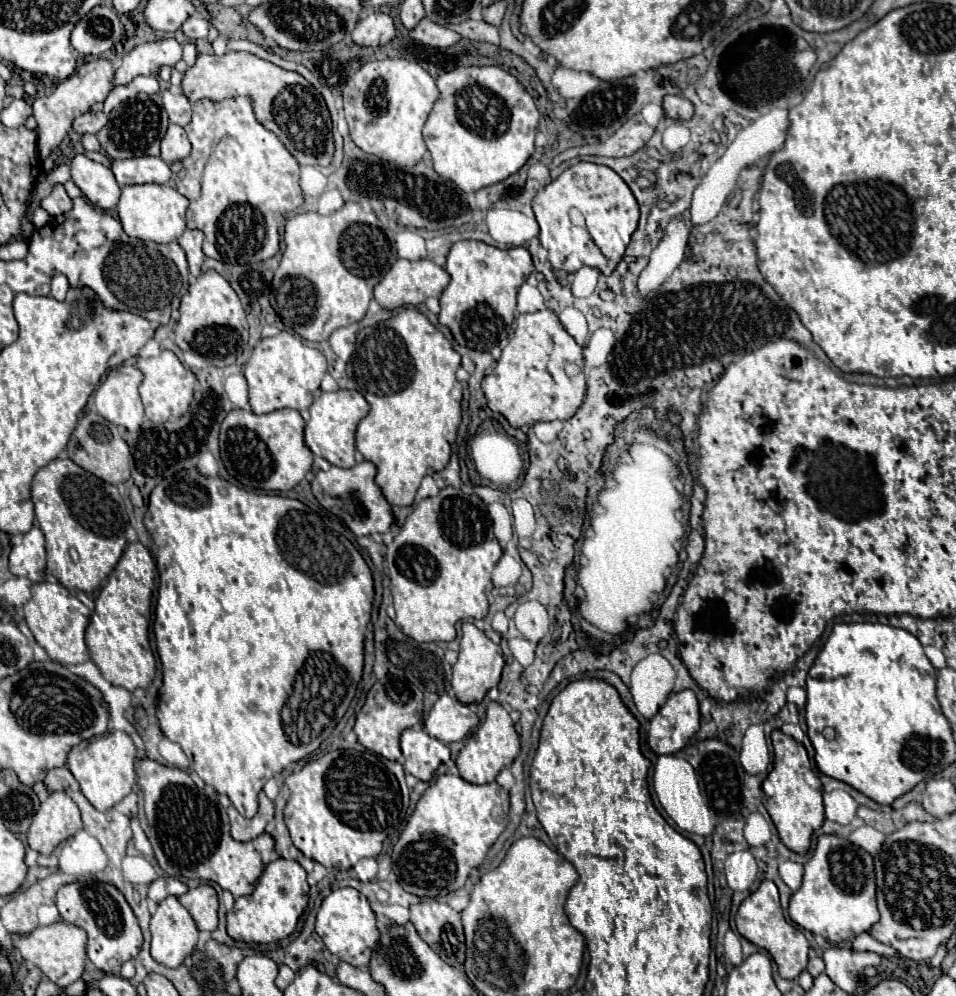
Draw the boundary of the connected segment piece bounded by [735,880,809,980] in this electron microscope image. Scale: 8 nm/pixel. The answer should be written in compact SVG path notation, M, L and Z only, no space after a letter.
M763 880L761 886L741 902L737 916L735 916L735 924L737 924L737 930L743 938L747 938L749 942L753 942L759 948L765 948L773 956L773 960L779 966L779 974L783 978L795 980L807 968L809 942L801 930L797 930L795 926L791 926L785 920L781 904L779 904L777 886L771 880Z

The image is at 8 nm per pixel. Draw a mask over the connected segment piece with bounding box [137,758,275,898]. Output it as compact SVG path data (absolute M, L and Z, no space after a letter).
M149 758L137 764L137 788L147 816L145 834L153 844L159 866L175 878L201 878L219 884L235 898L255 890L263 868L271 862L275 840L269 834L251 842L237 842L229 834L229 818L211 786L199 788L195 780L179 770Z

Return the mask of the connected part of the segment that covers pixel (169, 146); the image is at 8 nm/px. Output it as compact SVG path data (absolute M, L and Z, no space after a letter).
M169 124L165 138L161 140L161 158L171 164L175 160L183 160L191 152L191 142L185 130L177 124Z

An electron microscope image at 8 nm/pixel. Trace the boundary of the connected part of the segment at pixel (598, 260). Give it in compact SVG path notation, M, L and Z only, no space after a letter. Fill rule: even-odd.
M579 162L567 168L557 180L541 188L533 198L533 212L541 226L541 246L549 252L549 262L555 270L577 272L583 266L591 266L599 268L605 276L623 258L639 220L639 204L623 178L611 168L591 162ZM577 208L595 208L595 242L589 240L585 216Z

